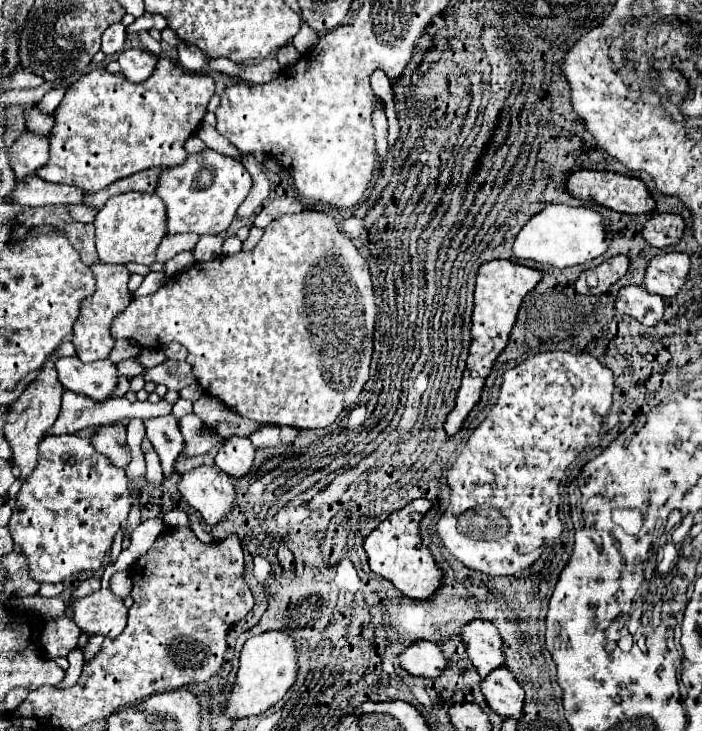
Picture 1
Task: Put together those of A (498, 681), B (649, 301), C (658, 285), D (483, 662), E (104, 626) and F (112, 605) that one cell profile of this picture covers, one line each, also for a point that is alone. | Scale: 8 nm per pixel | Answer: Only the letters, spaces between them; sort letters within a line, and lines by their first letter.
A
B
C
D
E F

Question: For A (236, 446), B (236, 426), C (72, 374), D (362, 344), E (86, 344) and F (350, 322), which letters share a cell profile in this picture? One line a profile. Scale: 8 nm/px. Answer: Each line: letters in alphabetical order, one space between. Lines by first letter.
A
B
C
D F
E

